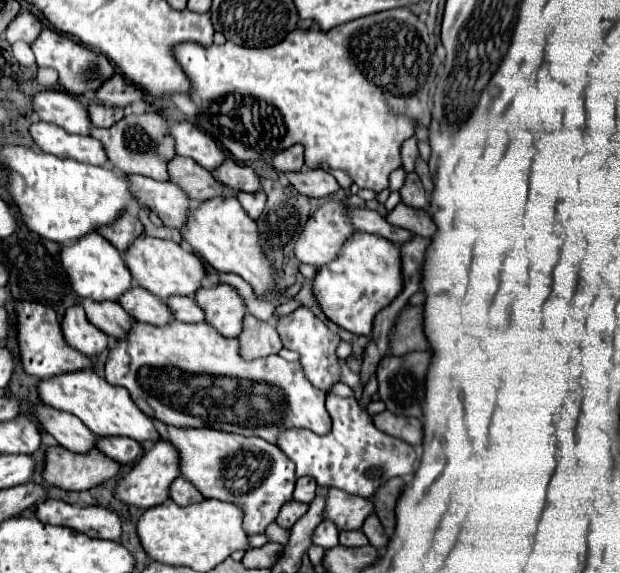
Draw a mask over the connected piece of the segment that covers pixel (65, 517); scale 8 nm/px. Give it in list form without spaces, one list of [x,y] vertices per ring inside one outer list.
[[[44,500],[36,504],[34,514],[44,524],[66,526],[92,538],[118,540],[122,532],[118,514],[100,506],[78,506],[64,500]]]

